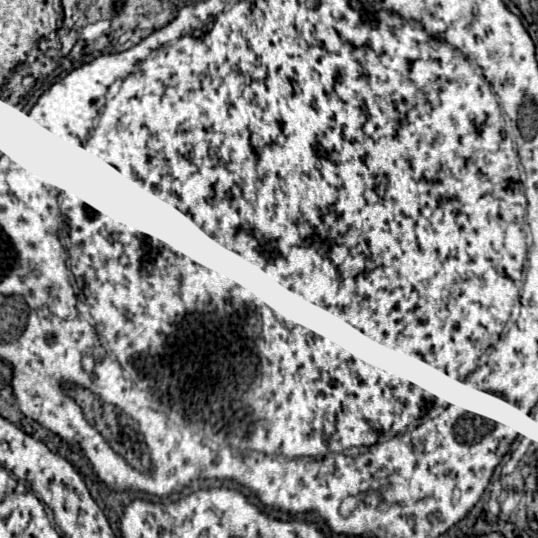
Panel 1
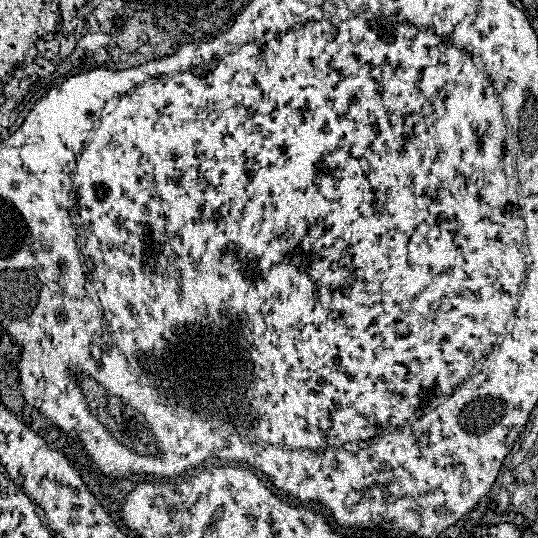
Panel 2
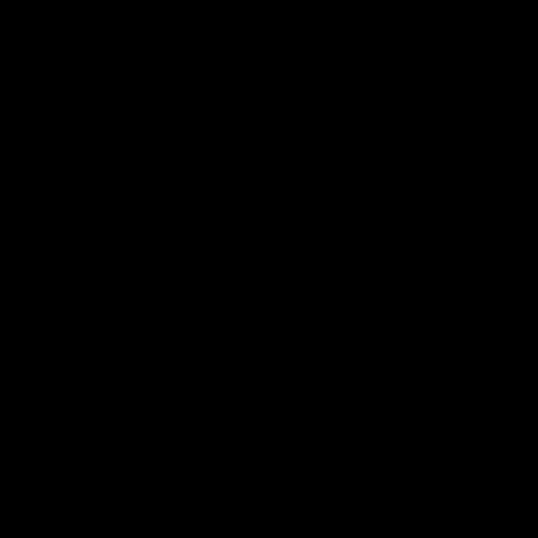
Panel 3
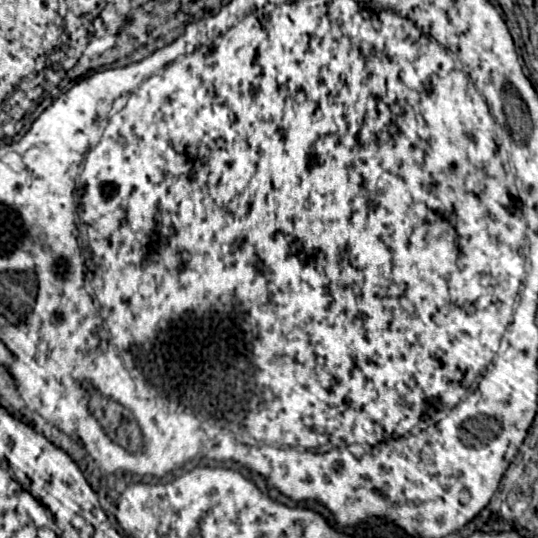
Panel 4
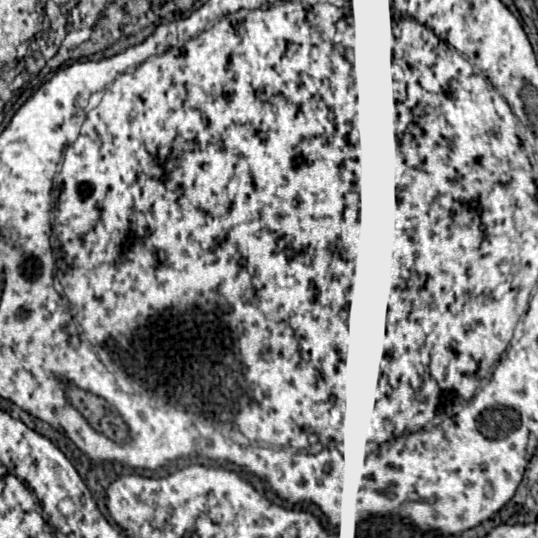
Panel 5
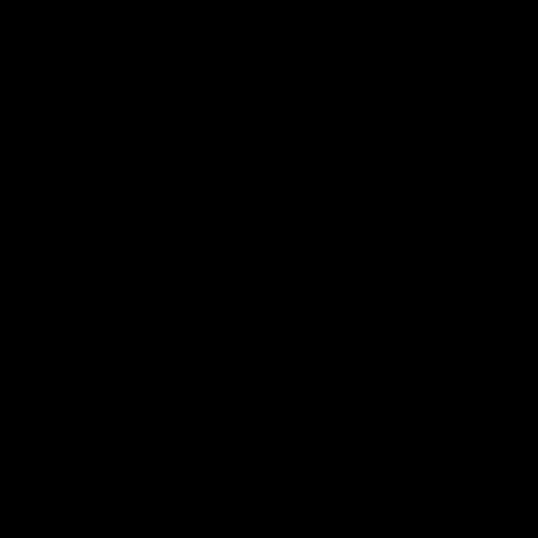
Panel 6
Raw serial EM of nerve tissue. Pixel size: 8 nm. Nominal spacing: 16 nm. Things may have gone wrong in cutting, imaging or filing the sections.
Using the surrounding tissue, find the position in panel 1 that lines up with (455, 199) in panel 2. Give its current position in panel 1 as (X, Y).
(456, 178)

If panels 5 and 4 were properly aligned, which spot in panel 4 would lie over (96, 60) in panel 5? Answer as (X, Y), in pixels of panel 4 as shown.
(121, 66)

